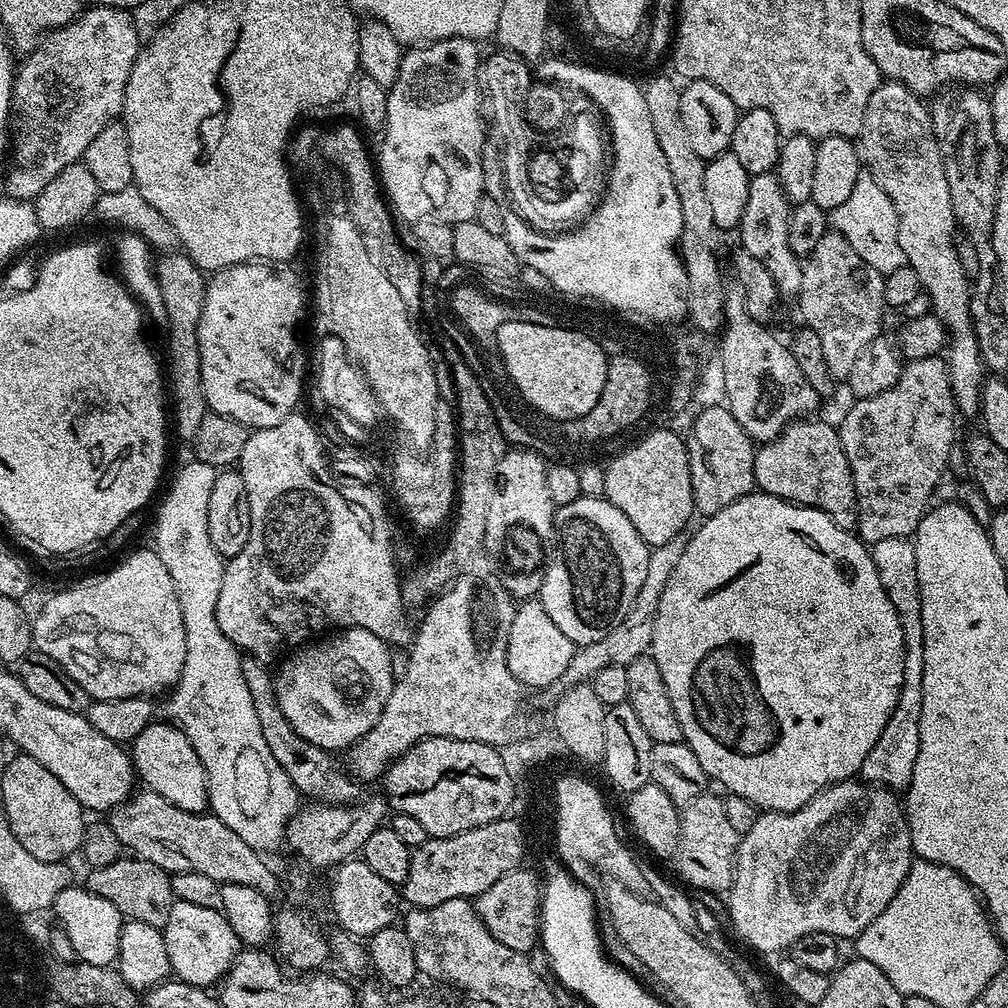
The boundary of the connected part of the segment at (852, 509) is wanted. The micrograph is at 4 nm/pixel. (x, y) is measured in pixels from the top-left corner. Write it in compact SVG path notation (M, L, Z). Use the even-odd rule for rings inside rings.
M801 418L795 424L788 425L776 437L761 443L756 448L754 458L754 478L756 488L768 496L776 496L780 500L788 500L792 504L801 504L804 508L817 508L829 516L834 523L849 530L856 526L856 491L854 478L850 474L850 462L846 462L846 454L842 450L839 431L832 428L824 420Z

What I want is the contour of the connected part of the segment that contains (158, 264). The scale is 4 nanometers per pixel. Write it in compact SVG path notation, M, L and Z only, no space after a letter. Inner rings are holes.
M180 250L161 255L155 261L155 272L169 318L166 329L166 335L169 336L166 376L170 381L171 399L172 396L176 399L176 428L185 438L191 438L196 435L198 426L202 426L202 418L210 410L202 390L202 370L198 354L198 318L202 316L206 276L200 267Z

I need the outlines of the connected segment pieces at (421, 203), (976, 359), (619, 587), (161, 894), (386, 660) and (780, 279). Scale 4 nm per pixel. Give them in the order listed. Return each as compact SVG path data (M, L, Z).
M450 38L449 40L433 40L419 46L412 46L405 51L402 58L402 66L398 70L398 78L388 89L388 113L382 129L384 141L380 144L380 160L378 156L378 179L382 185L382 191L390 205L391 211L397 217L400 216L405 222L413 220L433 220L443 224L461 224L473 219L478 206L478 198L485 195L484 175L482 174L482 153L485 151L483 142L480 140L480 123L476 120L476 92L479 83L474 82L474 76L482 68L480 52L477 41L466 38Z
M896 80L881 82L874 94L870 94L870 102L866 102L866 114L862 114L858 147L863 167L876 179L878 186L886 190L886 198L890 198L894 206L898 218L898 246L902 246L907 267L912 268L914 274L918 274L920 287L932 303L931 315L937 316L944 324L947 333L946 363L950 390L956 400L956 411L961 417L979 417L980 391L986 379L986 369L980 357L978 338L974 334L970 314L970 277L962 270L962 262L958 262L958 225L954 218L954 210L950 206L950 186L946 186L946 170L932 129L929 105Z
M582 496L574 502L566 502L555 509L552 526L554 529L554 547L544 565L544 581L538 593L540 605L550 614L558 630L570 638L573 645L583 646L598 642L606 635L634 606L638 590L646 578L646 562L650 545L634 530L630 518L618 510L603 496Z
M121 858L110 862L110 866L91 869L87 874L88 891L93 892L98 898L106 898L106 902L114 902L121 916L146 922L146 926L154 926L161 930L166 926L166 918L170 918L170 906L174 899L172 876L169 873L139 858Z
M346 628L325 635L293 651L283 661L280 673L277 671L274 676L280 685L276 697L282 714L314 746L329 750L351 748L378 722L392 693L394 675L392 656L388 652L391 652L389 645L370 634L370 630L361 628Z
M763 172L752 177L750 182L750 198L746 200L745 213L738 229L743 251L753 254L774 280L776 293L784 301L797 299L801 290L801 278L804 266L801 259L789 246L788 219L791 205L778 179L772 172Z

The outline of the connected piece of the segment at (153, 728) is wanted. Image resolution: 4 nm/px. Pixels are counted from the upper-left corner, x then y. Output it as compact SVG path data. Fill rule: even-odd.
M167 722L148 724L146 730L132 740L130 755L136 775L147 791L162 794L166 802L174 802L174 806L187 812L204 812L208 808L204 767L198 754L194 754L194 746L190 746L190 738L186 738L182 730Z

